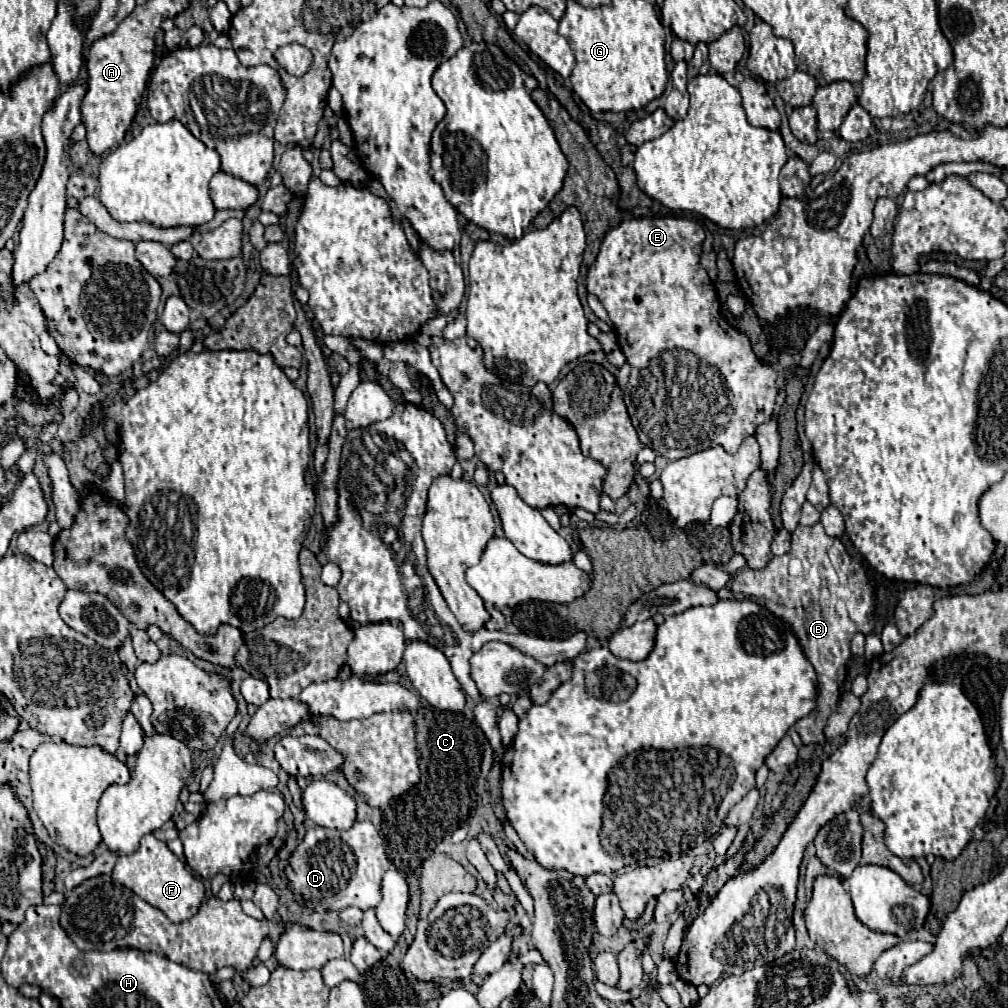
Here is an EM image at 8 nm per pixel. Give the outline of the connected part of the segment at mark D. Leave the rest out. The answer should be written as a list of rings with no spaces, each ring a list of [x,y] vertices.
[[[356,821],[348,831],[332,831],[324,827],[306,831],[304,841],[290,857],[286,879],[318,913],[342,911],[346,907],[366,911],[380,903],[380,879],[388,869],[392,869],[392,863],[384,853],[380,833],[372,823]]]

